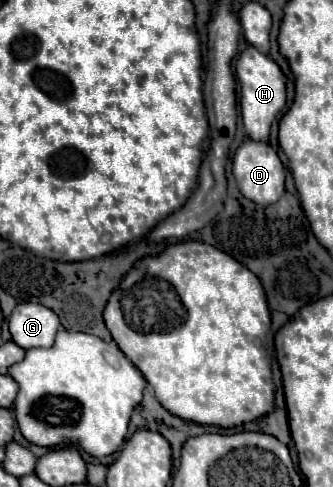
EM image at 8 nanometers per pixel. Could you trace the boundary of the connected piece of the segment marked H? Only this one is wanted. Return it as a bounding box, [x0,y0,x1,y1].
[235,46,287,140]

